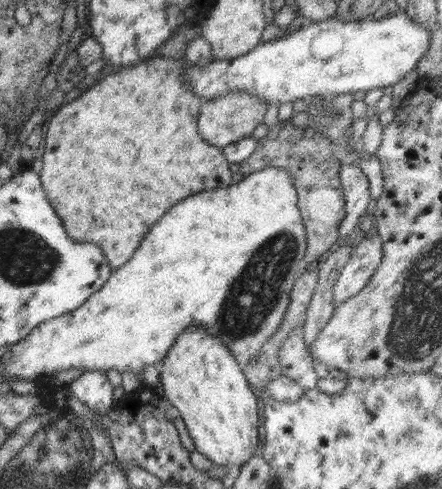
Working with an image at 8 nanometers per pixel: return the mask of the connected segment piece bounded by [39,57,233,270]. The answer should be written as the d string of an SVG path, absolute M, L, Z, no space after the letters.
M159 57L150 59L134 64L133 67L128 67L122 71L115 70L98 84L83 92L70 104L66 103L57 112L51 113L52 120L48 124L46 138L43 141L42 151L40 152L42 164L44 164L39 175L43 192L56 214L60 212L60 220L64 224L66 234L74 242L80 242L80 244L92 242L92 244L96 244L104 252L104 256L106 256L106 260L112 270L120 268L120 266L128 262L128 259L132 257L134 251L142 242L146 232L176 202L203 191L225 188L233 184L230 164L224 158L223 150L216 145L208 144L198 132L197 119L199 118L199 107L202 99L185 86L185 83L181 80L181 74L183 74L183 62L180 62L180 60Z

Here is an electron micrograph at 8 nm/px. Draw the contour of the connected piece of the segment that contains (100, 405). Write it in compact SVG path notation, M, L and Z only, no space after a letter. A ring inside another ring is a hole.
M84 372L80 377L68 384L74 398L80 400L86 408L96 414L106 414L114 400L114 387L102 372Z

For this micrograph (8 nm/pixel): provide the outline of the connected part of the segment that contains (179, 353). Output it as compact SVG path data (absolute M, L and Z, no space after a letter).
M193 327L182 332L174 340L174 346L162 360L162 372L160 372L160 383L164 389L164 398L172 406L175 413L180 414L184 426L188 430L190 438L194 441L195 449L204 454L208 460L216 466L232 468L241 467L249 458L258 454L258 393L252 390L248 379L236 358L227 346L214 336L208 336L206 332Z

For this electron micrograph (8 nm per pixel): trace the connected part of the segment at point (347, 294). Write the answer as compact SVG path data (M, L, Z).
M373 230L353 247L351 257L342 267L333 288L335 306L356 296L368 284L380 266L382 256L382 239Z

